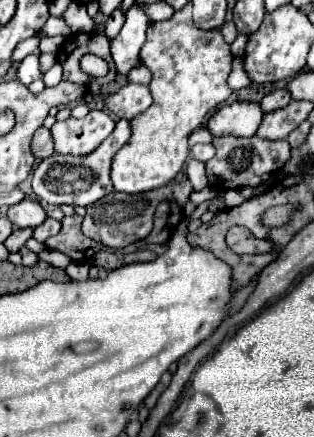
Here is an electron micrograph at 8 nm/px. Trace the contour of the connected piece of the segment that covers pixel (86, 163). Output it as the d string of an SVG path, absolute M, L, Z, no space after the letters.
M119 119L113 133L89 155L59 155L59 153L53 153L51 157L43 159L37 169L33 171L33 179L31 179L31 185L33 185L33 193L41 199L41 201L47 201L47 203L55 203L55 205L81 205L81 207L87 207L95 201L99 201L101 197L109 195L113 191L113 185L111 185L111 179L109 179L109 167L111 167L111 159L113 155L127 143L127 139L131 137L131 129L129 129L129 121L125 119Z

